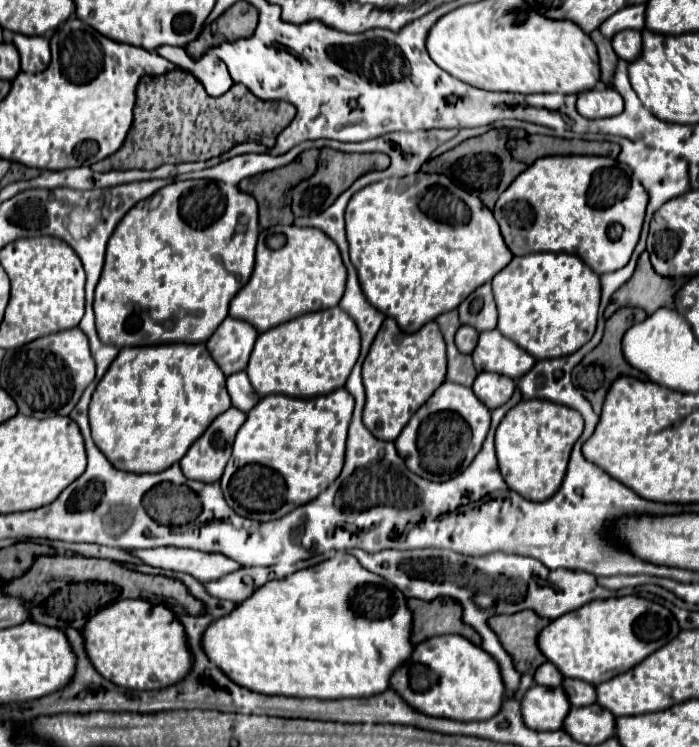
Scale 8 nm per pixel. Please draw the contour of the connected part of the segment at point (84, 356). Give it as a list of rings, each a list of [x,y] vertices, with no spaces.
[[[79,328],[61,330],[9,350],[1,368],[1,388],[17,402],[21,414],[33,418],[67,416],[93,378],[95,360],[89,352],[89,340]]]

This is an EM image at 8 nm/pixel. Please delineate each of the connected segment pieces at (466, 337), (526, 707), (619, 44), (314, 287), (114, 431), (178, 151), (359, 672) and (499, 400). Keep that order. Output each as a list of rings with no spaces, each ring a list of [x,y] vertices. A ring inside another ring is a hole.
[[[461,326],[461,328],[457,330],[457,334],[455,334],[455,344],[457,344],[459,352],[471,354],[473,348],[475,348],[475,344],[477,344],[477,336],[479,336],[479,332],[477,332],[475,328],[471,328],[471,326]]]
[[[535,684],[525,694],[521,706],[523,706],[523,720],[533,730],[561,730],[565,724],[567,712],[571,712],[569,696],[565,694],[565,690],[561,686],[559,688],[547,688],[547,686]]]
[[[627,30],[627,32],[617,32],[611,38],[613,50],[621,60],[635,60],[641,52],[641,32],[639,30]]]
[[[271,226],[259,232],[253,274],[231,300],[229,314],[249,322],[257,332],[265,332],[301,314],[337,306],[345,292],[345,280],[347,272],[339,248],[325,232],[299,226]]]
[[[161,344],[121,348],[107,374],[97,384],[89,404],[91,434],[99,450],[119,470],[159,472],[179,462],[207,426],[231,406],[225,374],[211,360],[205,344]]]
[[[181,68],[155,76],[143,78],[137,86],[137,102],[135,102],[135,118],[133,126],[119,148],[119,152],[91,166],[97,172],[103,170],[155,170],[163,164],[179,164],[179,162],[199,162],[209,160],[211,156],[219,156],[231,150],[235,144],[253,140],[261,142],[267,148],[275,144],[277,134],[295,118],[297,110],[289,102],[263,102],[245,90],[243,84],[233,84],[227,94],[221,98],[207,96],[205,88],[185,72],[183,80]]]
[[[337,552],[333,558],[319,562],[315,566],[303,568],[295,572],[293,576],[287,576],[285,580],[273,580],[267,582],[263,588],[255,590],[243,604],[239,604],[229,616],[213,622],[205,636],[203,636],[203,648],[209,656],[209,660],[219,666],[235,684],[245,686],[253,692],[261,694],[281,694],[281,696],[295,696],[295,698],[321,698],[321,700],[335,700],[335,698],[369,698],[379,692],[387,692],[391,688],[391,672],[411,656],[411,612],[407,612],[407,598],[403,592],[399,592],[393,584],[383,580],[379,574],[367,572],[355,556],[347,552]]]
[[[481,372],[477,374],[475,382],[473,382],[473,392],[479,400],[483,400],[483,404],[493,410],[503,406],[513,390],[515,390],[515,382],[507,376],[499,376],[499,374],[491,374],[491,372]]]

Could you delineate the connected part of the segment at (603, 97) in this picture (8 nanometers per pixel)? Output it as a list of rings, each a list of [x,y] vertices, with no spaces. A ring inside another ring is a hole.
[[[585,90],[577,98],[577,112],[585,118],[607,118],[623,112],[623,98],[619,92],[605,90]]]

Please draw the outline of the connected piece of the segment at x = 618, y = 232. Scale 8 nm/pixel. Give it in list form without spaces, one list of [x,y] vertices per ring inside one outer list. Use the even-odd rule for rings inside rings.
[[[545,156],[521,172],[493,208],[505,244],[515,256],[535,252],[567,252],[579,256],[599,276],[623,268],[639,240],[647,206],[647,192],[635,180],[629,166],[609,156]],[[515,238],[525,238],[525,246],[515,246]]]

